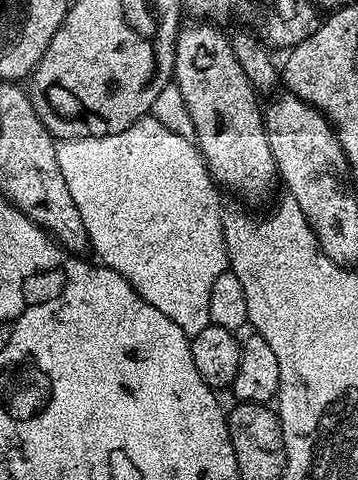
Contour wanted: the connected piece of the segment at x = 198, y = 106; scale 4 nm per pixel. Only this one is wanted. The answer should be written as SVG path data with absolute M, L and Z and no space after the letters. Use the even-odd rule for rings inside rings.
M208 20L193 21L193 26L181 25L176 36L176 69L174 84L182 96L192 121L194 141L208 165L212 181L225 191L233 190L248 202L264 202L278 186L278 175L274 164L274 152L270 152L270 140L264 131L262 102L258 91L246 80L242 64L234 56L231 37L219 30L219 25Z

